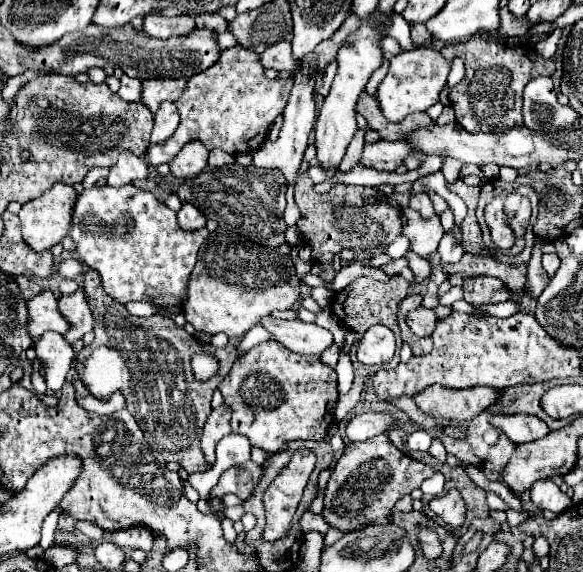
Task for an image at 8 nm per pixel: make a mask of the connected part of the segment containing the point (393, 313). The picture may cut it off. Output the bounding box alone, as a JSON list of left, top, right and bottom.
[331,276,409,380]

